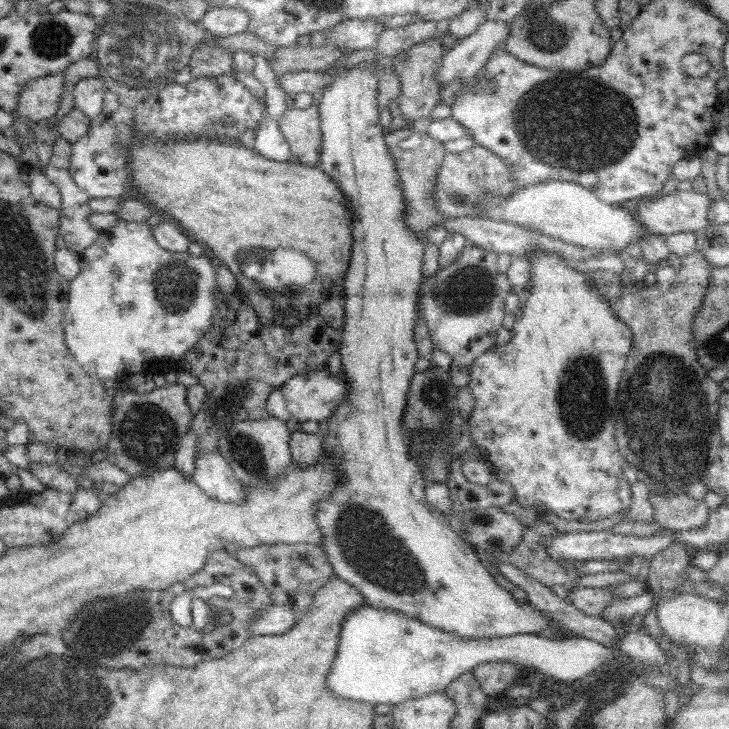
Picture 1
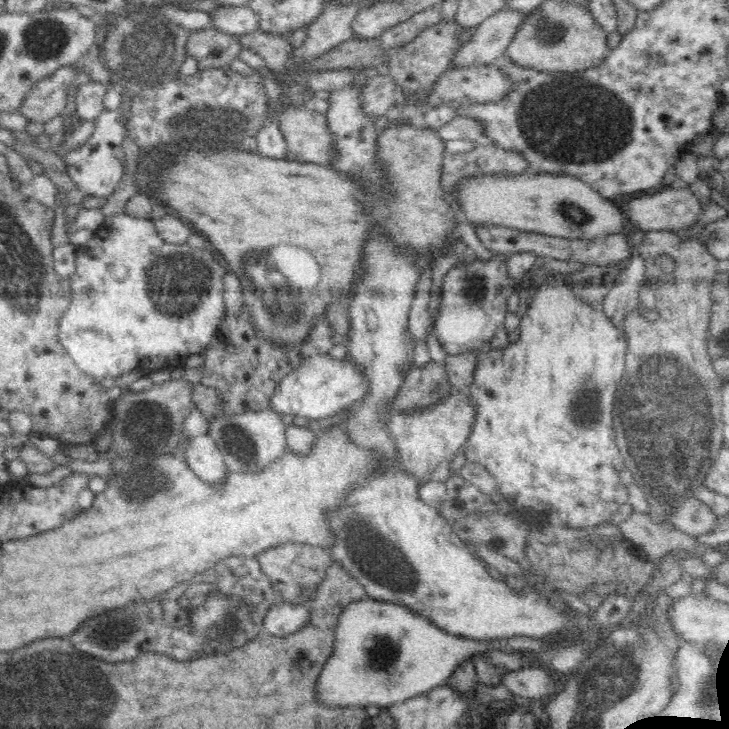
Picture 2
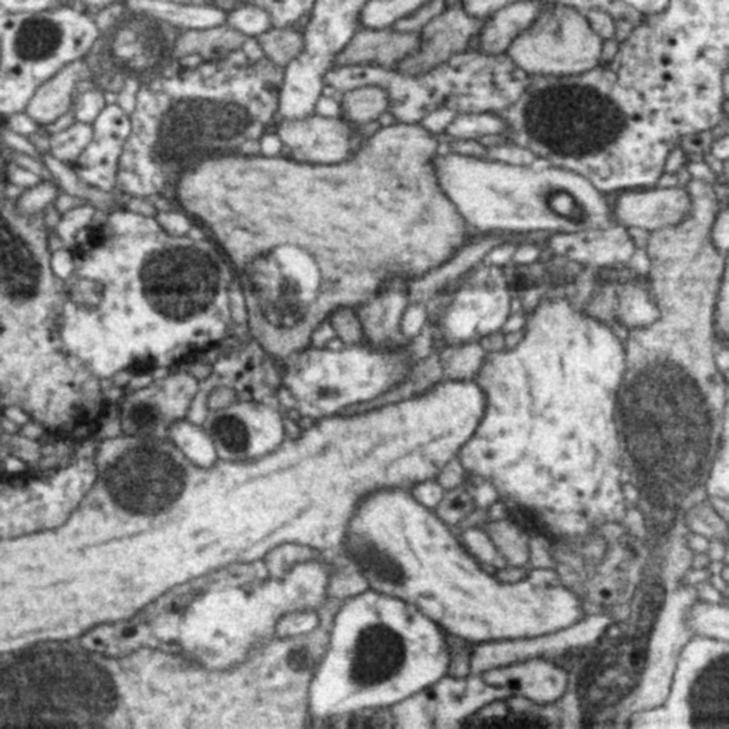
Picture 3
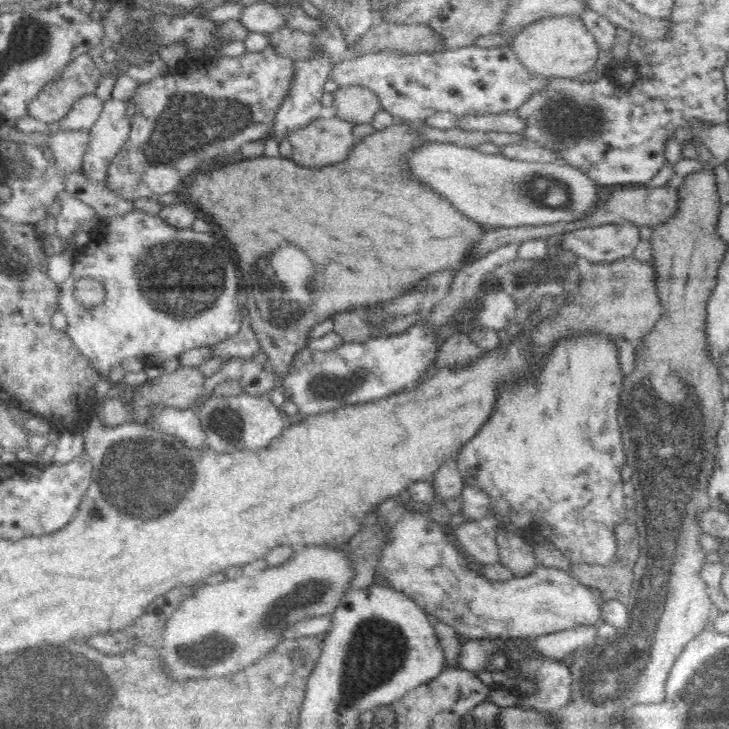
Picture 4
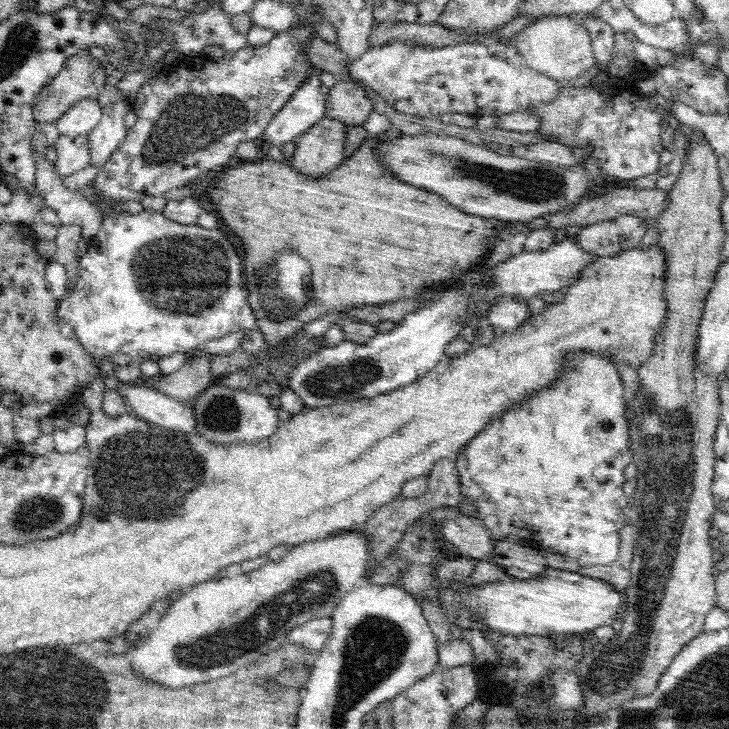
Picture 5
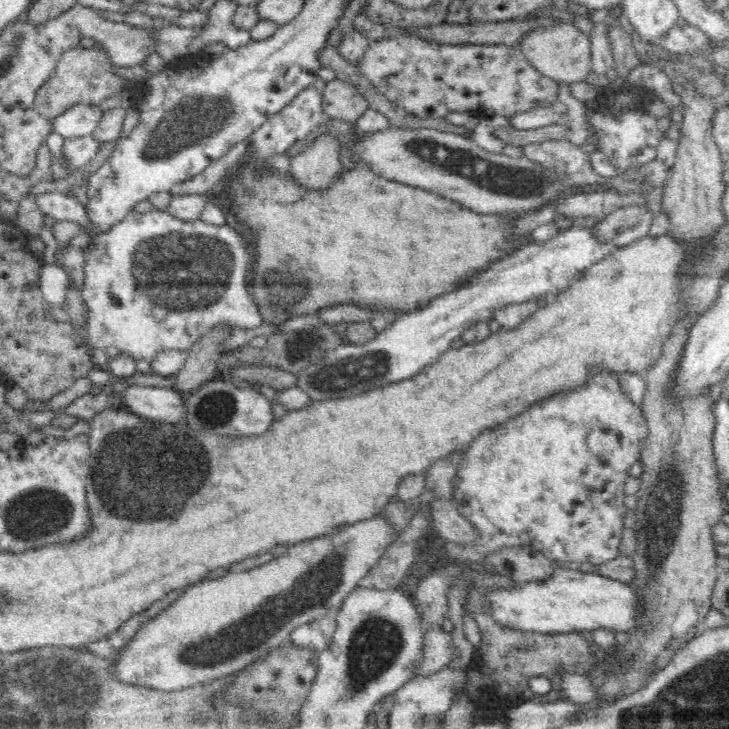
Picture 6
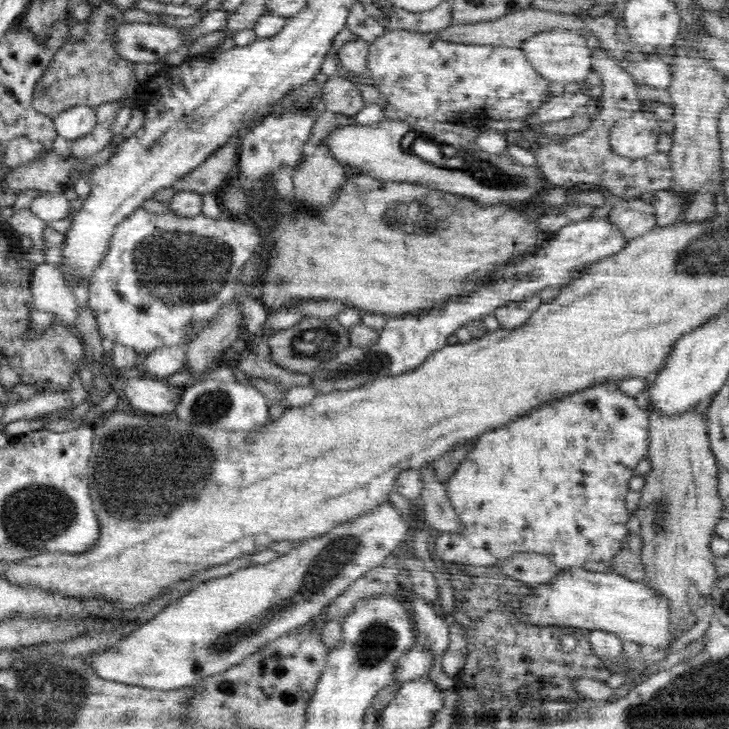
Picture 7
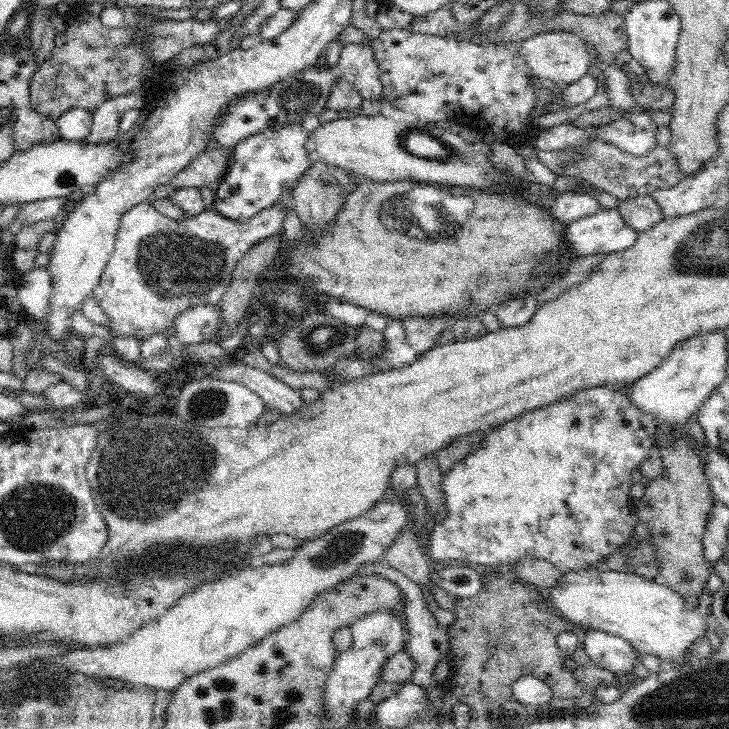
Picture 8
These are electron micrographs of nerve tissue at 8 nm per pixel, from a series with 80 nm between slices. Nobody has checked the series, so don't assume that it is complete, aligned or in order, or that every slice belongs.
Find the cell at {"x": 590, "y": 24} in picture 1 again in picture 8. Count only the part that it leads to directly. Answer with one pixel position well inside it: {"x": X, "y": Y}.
{"x": 564, "y": 58}

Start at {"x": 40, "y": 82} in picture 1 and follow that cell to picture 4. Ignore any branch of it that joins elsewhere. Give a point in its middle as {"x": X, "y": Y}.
{"x": 81, "y": 77}

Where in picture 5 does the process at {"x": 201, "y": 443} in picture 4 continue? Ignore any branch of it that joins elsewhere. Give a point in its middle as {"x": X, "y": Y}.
{"x": 148, "y": 405}

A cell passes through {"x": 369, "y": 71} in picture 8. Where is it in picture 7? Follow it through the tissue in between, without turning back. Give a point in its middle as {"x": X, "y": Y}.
{"x": 353, "y": 58}

